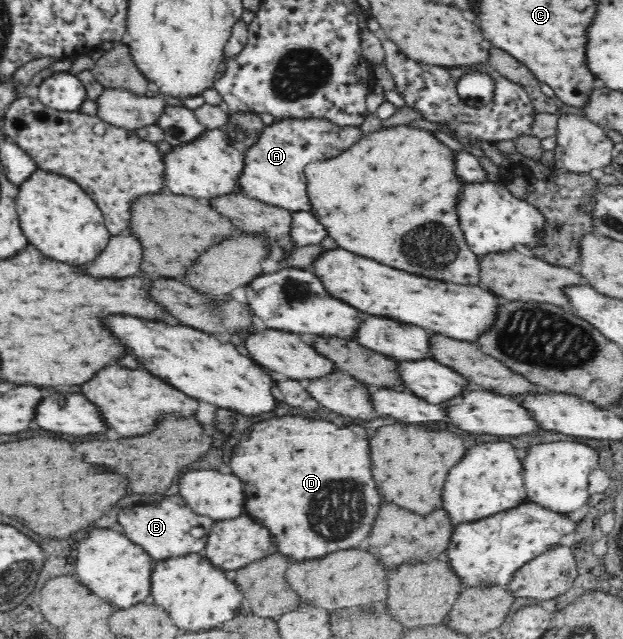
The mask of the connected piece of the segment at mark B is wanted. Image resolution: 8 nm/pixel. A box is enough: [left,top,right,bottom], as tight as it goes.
[118,495,212,559]

